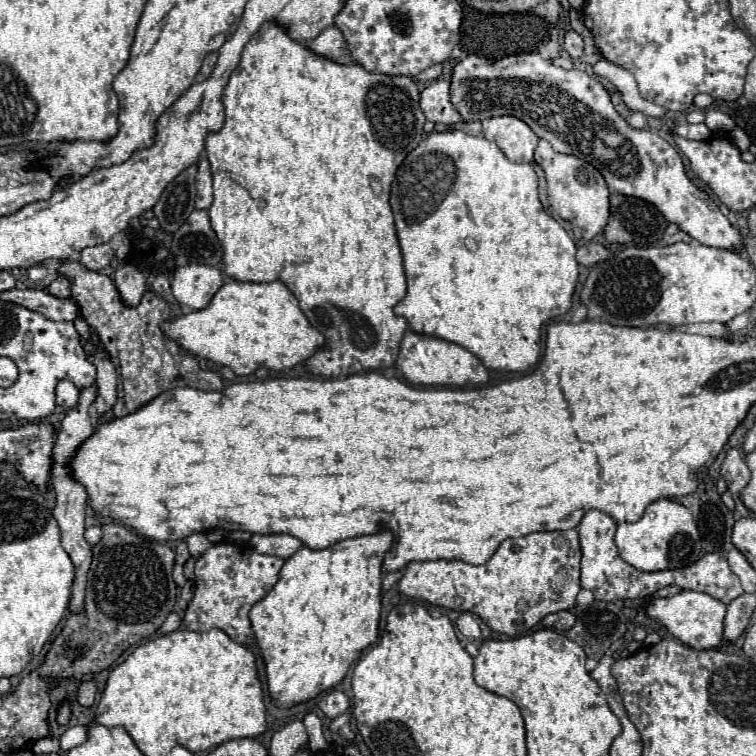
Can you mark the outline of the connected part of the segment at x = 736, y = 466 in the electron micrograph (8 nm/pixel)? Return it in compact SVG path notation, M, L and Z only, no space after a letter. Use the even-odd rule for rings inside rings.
M738 449L726 451L726 457L724 457L722 467L720 467L720 475L726 479L728 489L734 495L734 499L738 499L740 491L746 487L746 483L750 479L750 469L744 463L744 457Z

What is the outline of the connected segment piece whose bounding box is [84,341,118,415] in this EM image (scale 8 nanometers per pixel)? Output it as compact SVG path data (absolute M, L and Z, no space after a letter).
M92 341L84 343L84 351L88 361L96 367L96 409L98 415L104 415L112 409L112 405L116 403L116 387L118 387L118 373L114 363L110 361L110 355L106 351L100 351L98 345L94 345Z

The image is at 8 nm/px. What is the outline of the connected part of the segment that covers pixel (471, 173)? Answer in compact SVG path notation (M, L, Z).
M432 131L426 139L406 155L402 161L396 181L392 183L390 205L396 219L396 231L404 255L404 271L408 279L408 293L402 301L396 303L394 313L408 319L412 331L422 331L424 335L438 335L450 343L458 343L466 347L472 355L476 355L484 367L488 369L502 369L512 373L526 373L538 363L540 357L540 329L546 321L564 315L572 307L572 295L579 277L578 263L576 263L576 243L564 231L564 227L554 221L538 201L538 175L532 165L528 163L512 163L500 151L500 147L486 137L472 137L462 131Z

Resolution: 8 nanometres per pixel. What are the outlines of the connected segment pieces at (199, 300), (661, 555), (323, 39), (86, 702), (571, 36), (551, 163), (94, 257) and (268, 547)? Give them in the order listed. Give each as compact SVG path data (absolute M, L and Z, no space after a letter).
M184 265L174 271L172 295L190 309L202 309L222 287L222 273L210 265Z
M658 499L650 503L644 515L634 523L618 523L616 531L616 547L620 557L636 567L638 571L664 571L664 569L680 569L696 563L702 555L702 543L698 525L692 513L670 499Z
M328 27L324 29L316 39L312 39L308 45L306 45L312 53L320 55L320 57L326 57L330 61L336 61L336 63L342 63L342 65L352 65L352 57L350 53L344 49L344 35L342 31L338 31L336 27Z
M94 679L82 681L82 685L78 689L78 703L84 707L92 707L94 697L96 697L96 681Z
M568 31L566 37L564 37L562 49L564 49L572 59L578 59L578 57L582 57L582 53L584 53L584 41L582 41L582 37L580 37L576 31Z
M544 139L538 141L534 161L544 169L546 175L547 196L549 214L560 215L562 219L572 223L572 231L576 239L590 241L594 235L602 233L608 217L610 217L610 201L608 201L608 187L604 177L586 161L580 161L574 155L562 155L556 153L550 143Z
M104 243L104 245L96 245L96 247L86 247L80 253L80 263L88 271L100 271L112 261L112 257L114 257L114 251L110 249L108 243Z
M252 535L250 545L258 553L288 559L302 547L302 541L292 535Z

